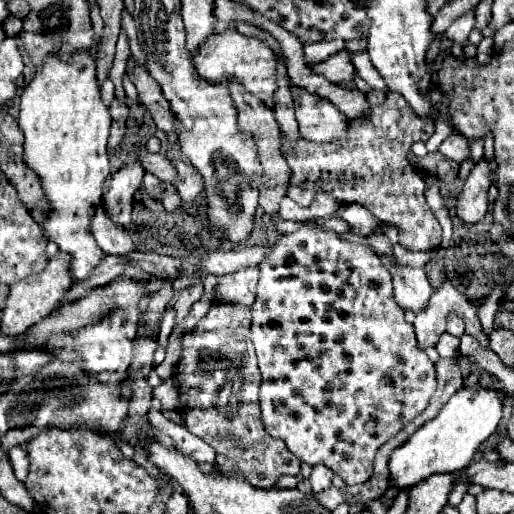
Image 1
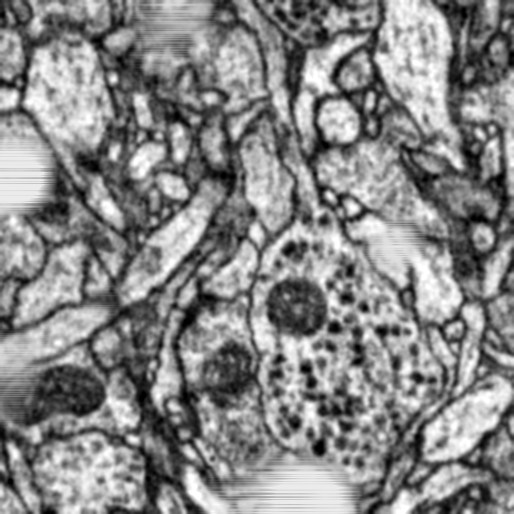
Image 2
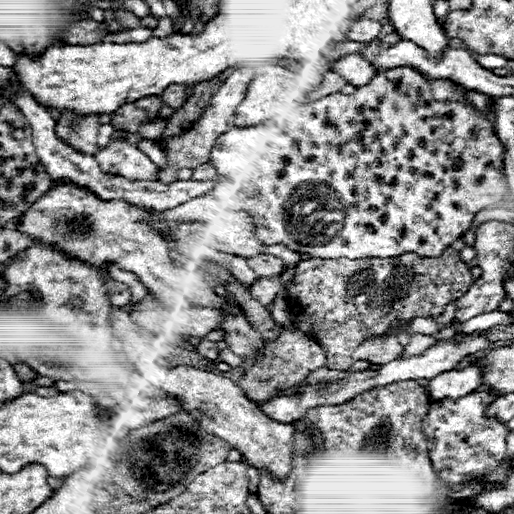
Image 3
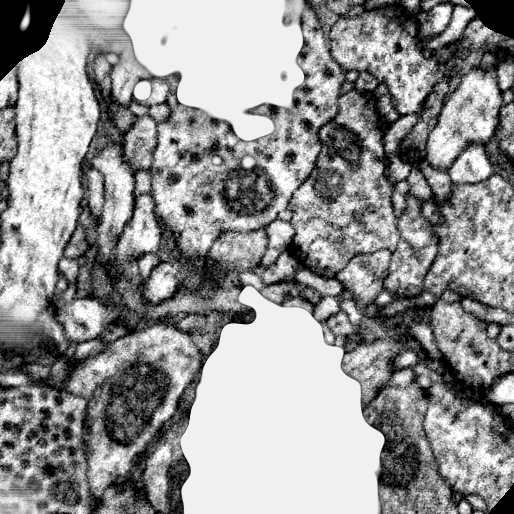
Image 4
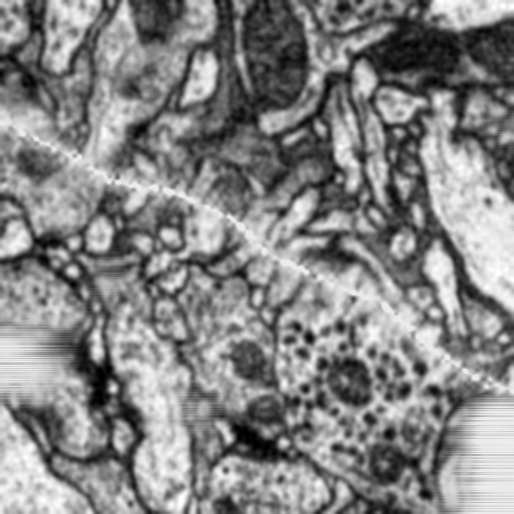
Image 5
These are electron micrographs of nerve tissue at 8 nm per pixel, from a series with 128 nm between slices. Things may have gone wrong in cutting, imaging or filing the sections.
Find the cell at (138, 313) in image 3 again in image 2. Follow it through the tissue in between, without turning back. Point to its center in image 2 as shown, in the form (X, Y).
(181, 138)

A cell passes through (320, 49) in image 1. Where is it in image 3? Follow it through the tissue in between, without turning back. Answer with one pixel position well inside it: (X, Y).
(65, 165)

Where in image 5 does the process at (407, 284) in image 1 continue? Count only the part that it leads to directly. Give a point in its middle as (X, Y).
(347, 145)

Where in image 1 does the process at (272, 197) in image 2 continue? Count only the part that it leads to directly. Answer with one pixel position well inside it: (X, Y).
(255, 118)

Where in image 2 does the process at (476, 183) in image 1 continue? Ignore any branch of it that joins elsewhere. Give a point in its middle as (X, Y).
(490, 164)

